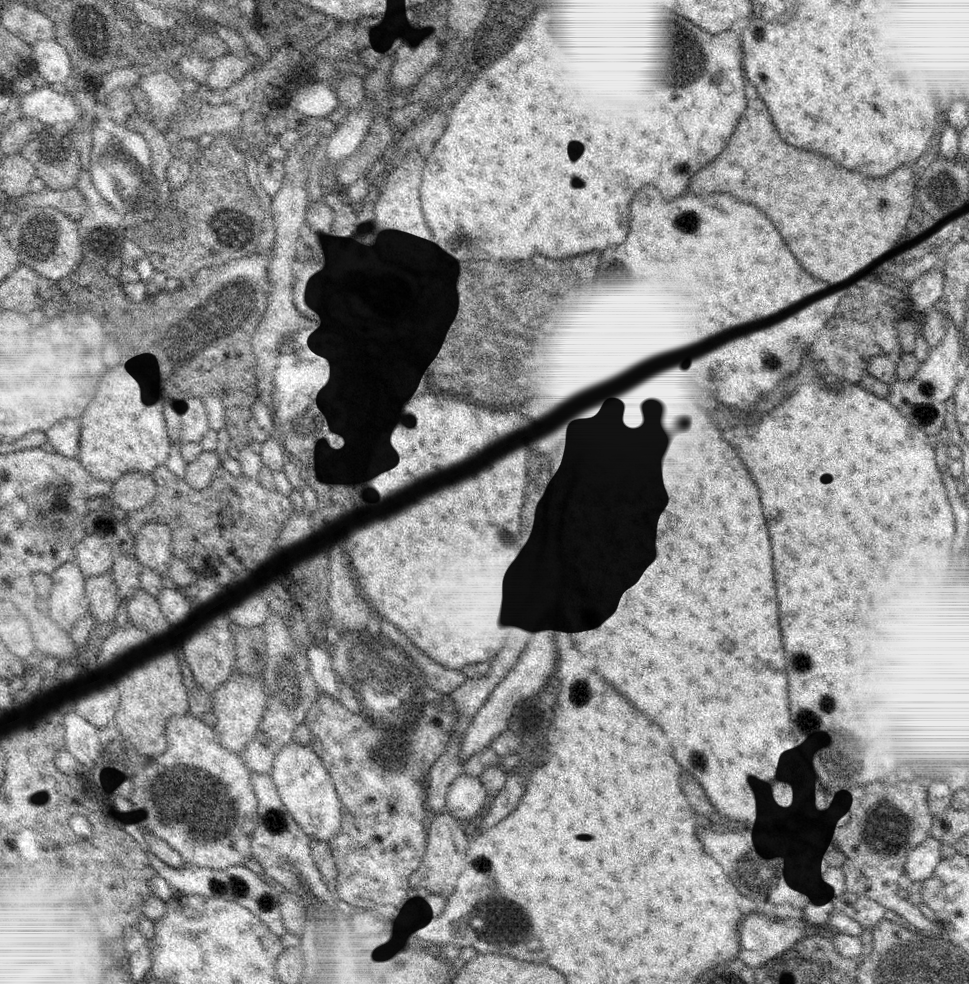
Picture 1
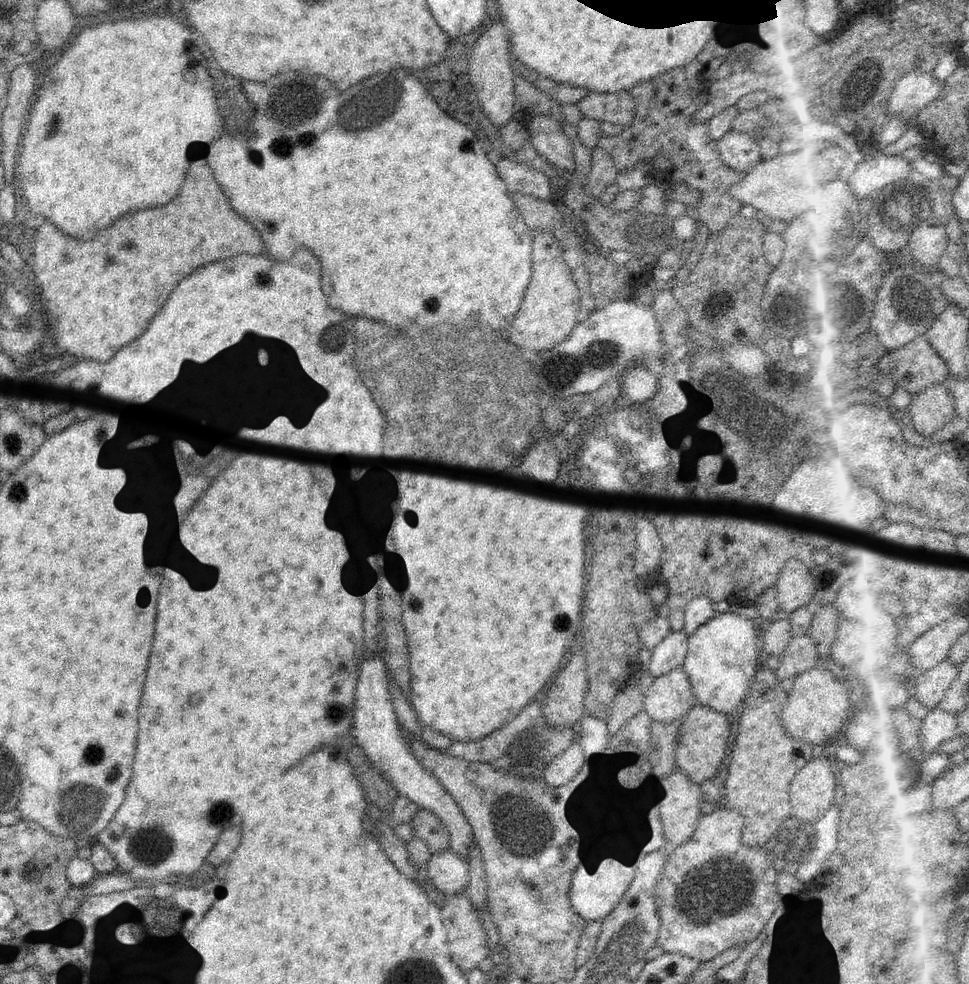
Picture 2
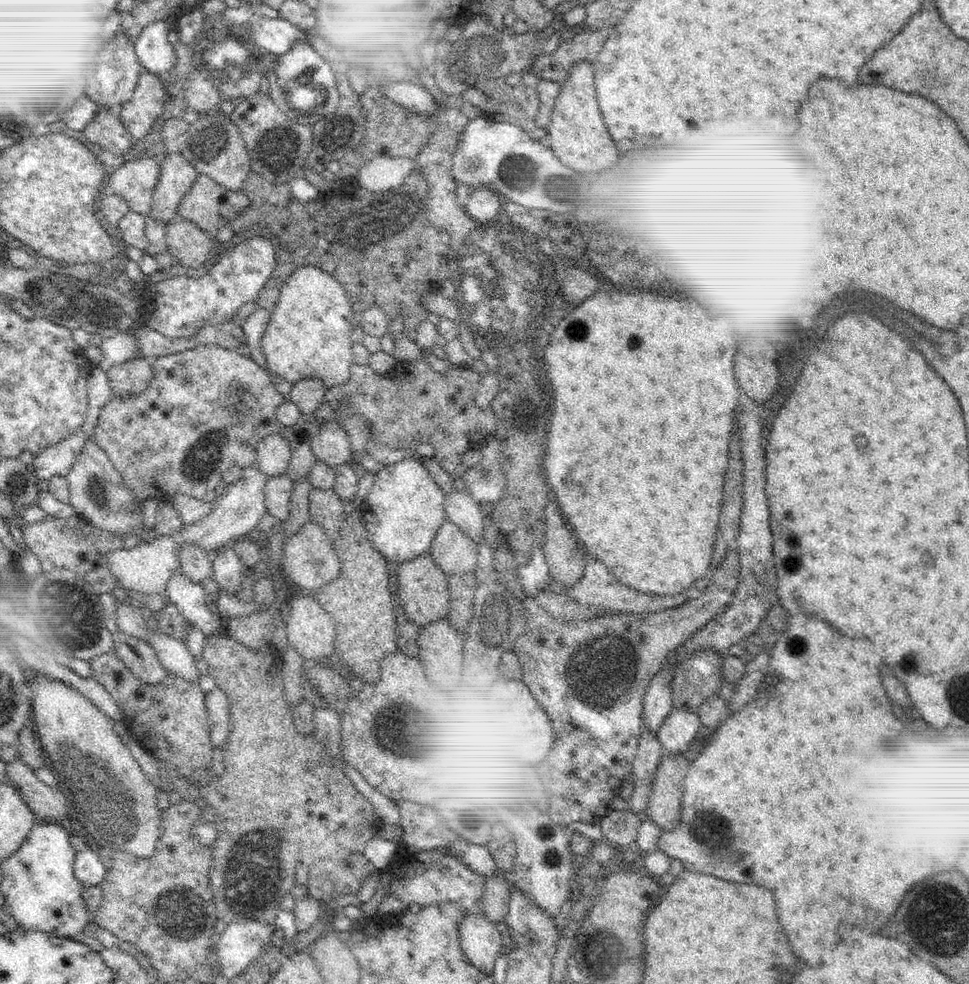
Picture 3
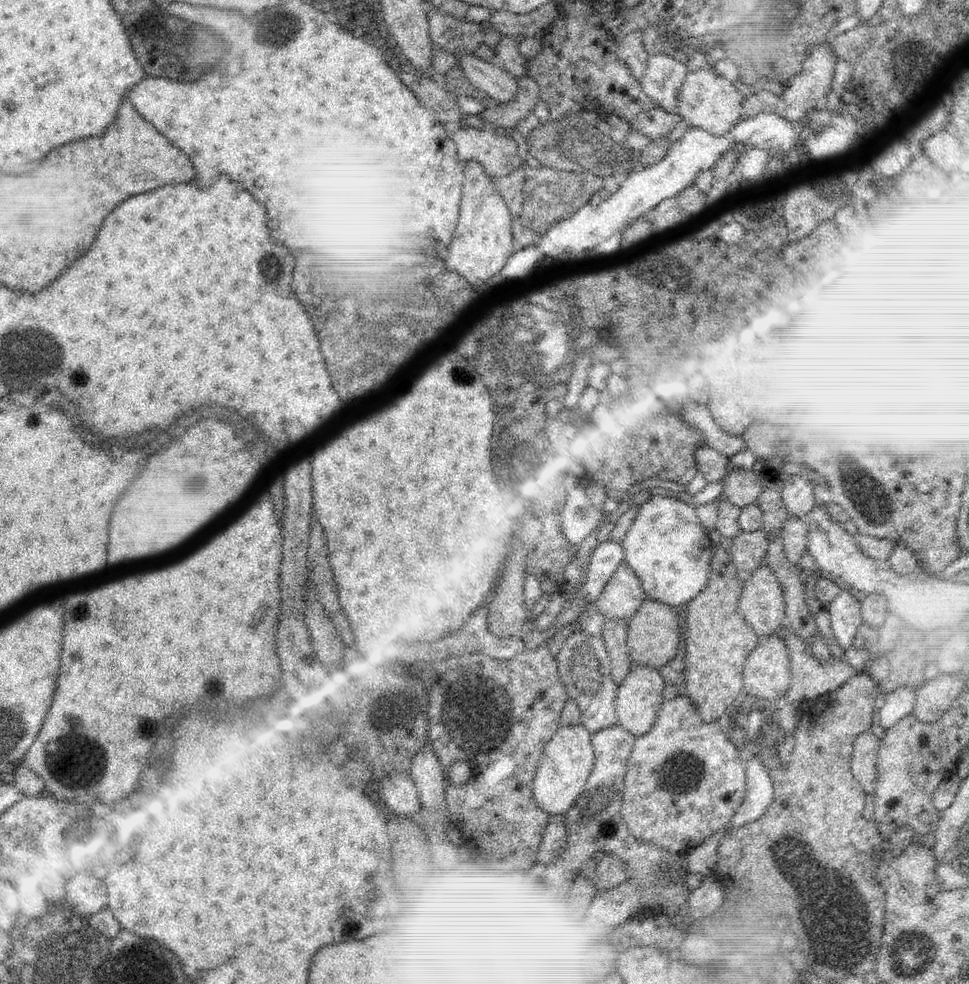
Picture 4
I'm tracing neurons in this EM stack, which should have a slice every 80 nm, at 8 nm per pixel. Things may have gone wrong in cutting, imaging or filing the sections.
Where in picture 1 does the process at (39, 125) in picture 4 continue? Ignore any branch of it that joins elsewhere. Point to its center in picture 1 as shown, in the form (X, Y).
(834, 58)

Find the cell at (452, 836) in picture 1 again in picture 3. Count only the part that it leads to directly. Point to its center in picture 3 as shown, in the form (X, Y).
(663, 803)

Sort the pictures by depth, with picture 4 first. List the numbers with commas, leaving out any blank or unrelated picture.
4, 3, 2, 1

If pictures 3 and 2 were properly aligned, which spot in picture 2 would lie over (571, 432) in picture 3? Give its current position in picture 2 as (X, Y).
(558, 573)

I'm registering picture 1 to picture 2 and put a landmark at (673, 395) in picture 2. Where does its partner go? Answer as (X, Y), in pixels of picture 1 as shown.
(271, 315)

